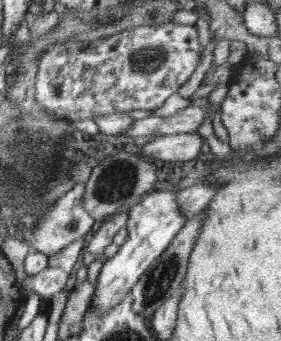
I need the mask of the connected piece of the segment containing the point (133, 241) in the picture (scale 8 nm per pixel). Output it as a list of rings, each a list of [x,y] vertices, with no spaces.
[[[156,189],[140,198],[128,211],[126,242],[112,258],[108,258],[96,279],[94,297],[89,309],[95,308],[102,316],[112,311],[130,295],[140,276],[148,266],[172,243],[174,236],[186,224],[184,215],[180,213],[180,205],[176,201],[177,194],[170,190]]]

